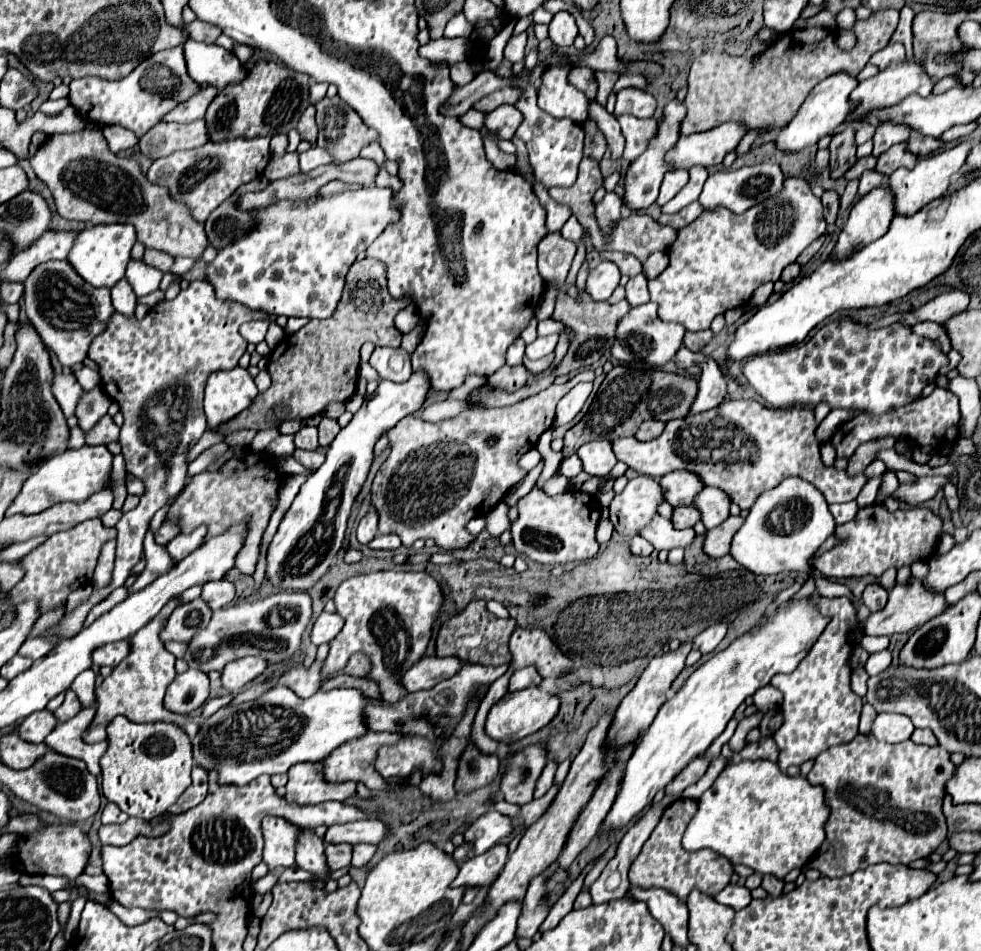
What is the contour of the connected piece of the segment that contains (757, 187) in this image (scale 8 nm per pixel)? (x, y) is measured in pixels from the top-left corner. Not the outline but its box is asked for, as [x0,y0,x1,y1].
[699,162,785,212]

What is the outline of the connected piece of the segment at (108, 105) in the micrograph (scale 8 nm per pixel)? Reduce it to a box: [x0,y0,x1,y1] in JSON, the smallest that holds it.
[69,46,201,138]

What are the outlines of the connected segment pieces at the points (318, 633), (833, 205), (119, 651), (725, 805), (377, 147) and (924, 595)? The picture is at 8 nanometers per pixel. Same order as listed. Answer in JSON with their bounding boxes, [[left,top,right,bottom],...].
[[311,612,343,646],[821,190,839,224],[93,640,131,666],[683,760,829,876],[361,142,385,164],[865,578,949,636]]

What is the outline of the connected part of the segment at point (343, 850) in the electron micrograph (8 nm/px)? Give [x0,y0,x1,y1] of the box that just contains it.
[325,844,353,870]

